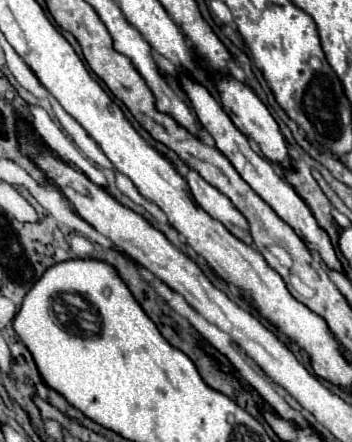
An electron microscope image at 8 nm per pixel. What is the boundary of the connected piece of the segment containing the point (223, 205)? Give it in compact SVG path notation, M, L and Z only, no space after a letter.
M194 170L188 172L188 186L190 186L190 192L192 192L194 200L198 202L198 206L202 206L214 220L222 222L238 240L242 240L244 244L252 244L250 224L242 216L242 212L232 204L232 200L228 196L224 196L214 186L210 186Z

